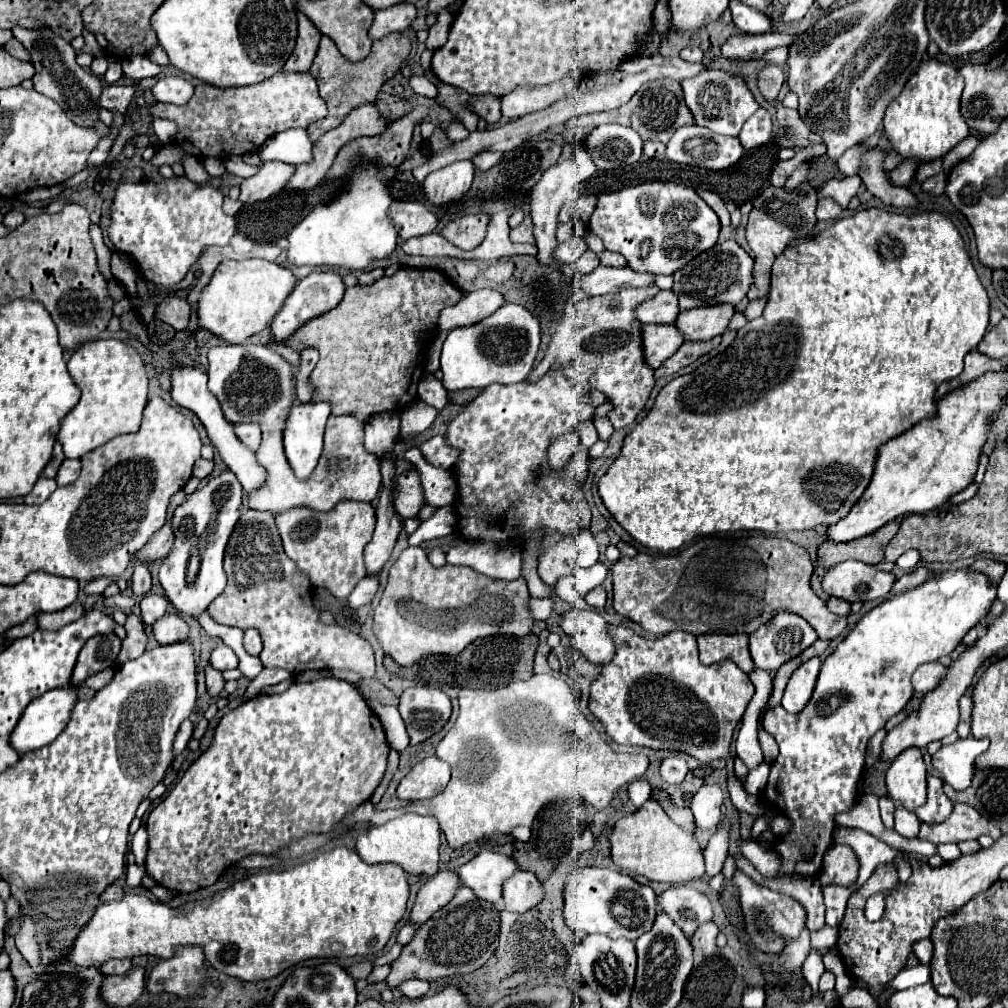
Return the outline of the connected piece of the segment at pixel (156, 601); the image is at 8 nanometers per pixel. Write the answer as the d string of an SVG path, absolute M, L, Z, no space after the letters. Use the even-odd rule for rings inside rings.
M149 593L141 599L141 619L145 625L153 625L167 613L167 599L155 593Z

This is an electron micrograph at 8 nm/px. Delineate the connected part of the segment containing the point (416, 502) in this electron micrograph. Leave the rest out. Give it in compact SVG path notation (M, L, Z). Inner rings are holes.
M415 469L399 475L397 489L393 495L393 507L403 519L417 517L419 509L423 507L423 489L419 481L419 473Z

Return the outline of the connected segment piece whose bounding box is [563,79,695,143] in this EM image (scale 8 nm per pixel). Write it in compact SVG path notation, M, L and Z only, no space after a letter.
M651 81L649 85L643 85L627 105L623 105L621 109L615 109L615 111L603 111L603 113L591 113L591 115L583 115L583 117L577 117L577 119L571 119L567 125L565 125L565 131L563 131L563 137L569 141L569 133L573 135L585 135L589 133L589 129L597 127L597 125L605 125L605 123L615 123L615 125L625 125L625 127L631 127L639 133L639 137L643 141L651 139L651 141L661 141L661 143L667 143L671 139L671 135L683 127L683 125L693 125L693 115L689 113L685 101L683 101L683 91L681 91L681 85L677 81Z

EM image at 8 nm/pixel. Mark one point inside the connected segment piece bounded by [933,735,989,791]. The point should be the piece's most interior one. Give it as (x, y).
(956, 763)

